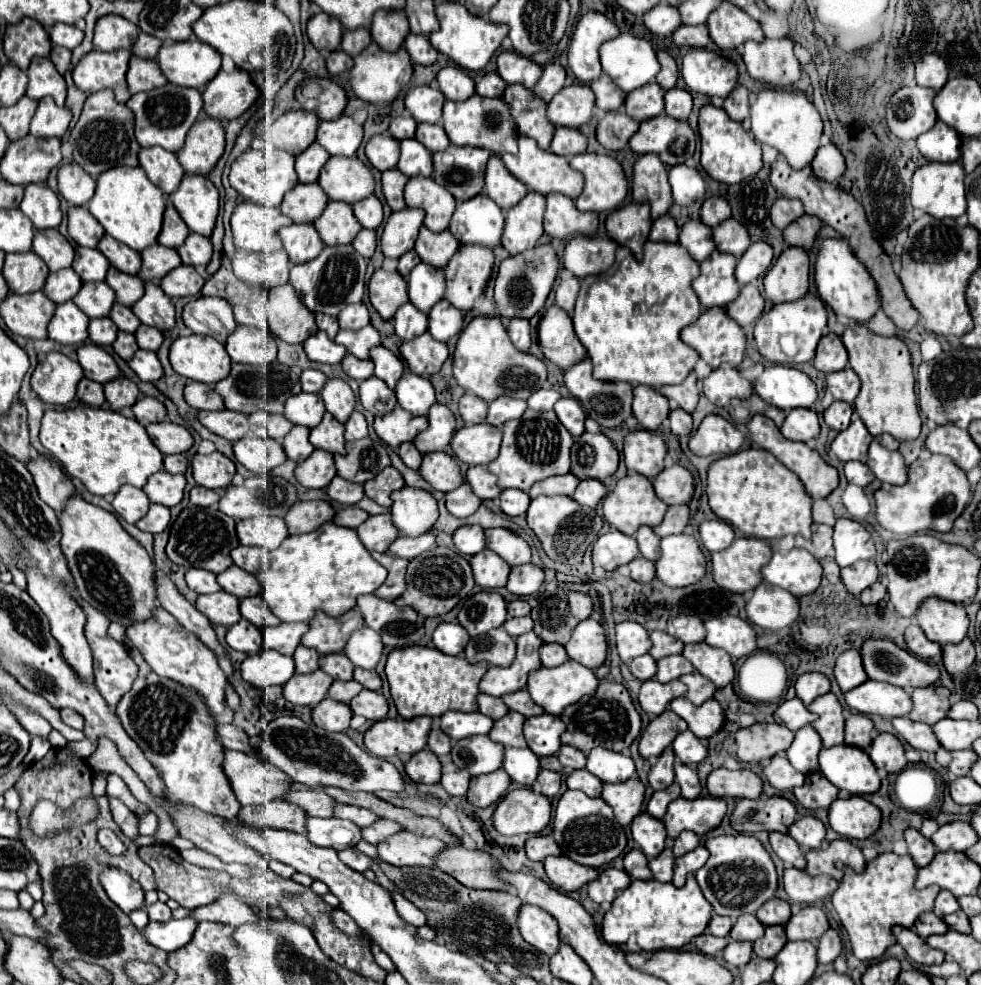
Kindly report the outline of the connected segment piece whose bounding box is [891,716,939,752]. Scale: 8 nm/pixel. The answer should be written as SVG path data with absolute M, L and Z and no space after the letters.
M899 716L899 718L891 718L891 724L895 728L895 732L907 742L911 744L915 750L925 750L925 752L937 752L939 742L933 736L933 730L923 724L923 722L913 722L907 716Z

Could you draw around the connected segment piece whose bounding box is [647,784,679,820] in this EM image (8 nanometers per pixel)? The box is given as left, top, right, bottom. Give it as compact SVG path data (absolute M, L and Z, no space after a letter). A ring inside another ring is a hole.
M671 784L669 788L661 790L661 792L655 792L647 804L647 812L655 818L663 818L665 816L665 810L669 806L669 802L673 802L675 798L679 798L679 786L677 784Z

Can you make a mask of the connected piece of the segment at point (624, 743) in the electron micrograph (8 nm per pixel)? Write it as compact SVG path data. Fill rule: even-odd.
M609 680L599 682L599 688L595 694L585 696L573 706L565 708L561 714L561 720L567 726L565 734L561 736L561 742L573 748L579 748L585 754L589 754L597 746L603 746L613 752L627 752L631 742L641 732L641 718L631 702L627 688L619 682L609 682Z

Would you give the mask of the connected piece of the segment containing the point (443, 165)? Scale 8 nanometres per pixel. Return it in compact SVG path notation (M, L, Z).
M449 144L447 150L443 152L435 152L433 154L433 180L437 184L441 184L443 188L447 188L459 202L469 200L473 196L477 196L483 190L483 176L485 176L485 164L491 158L493 152L485 150L485 148L473 148L473 146L455 146Z

